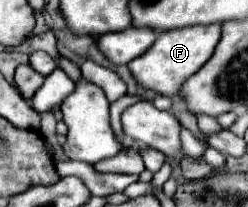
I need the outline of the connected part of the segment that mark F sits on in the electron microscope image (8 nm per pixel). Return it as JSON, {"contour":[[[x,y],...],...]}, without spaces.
{"contour":[[[214,23],[214,27],[186,27],[182,31],[166,31],[166,35],[156,37],[154,45],[146,53],[130,61],[128,69],[140,87],[172,97],[178,93],[178,83],[182,83],[182,79],[188,79],[210,59],[218,39],[220,23]]]}

